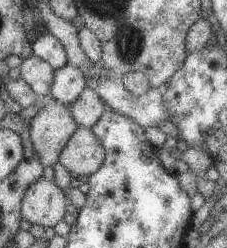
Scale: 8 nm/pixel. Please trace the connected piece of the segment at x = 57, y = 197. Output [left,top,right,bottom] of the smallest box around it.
[21,177,68,227]

